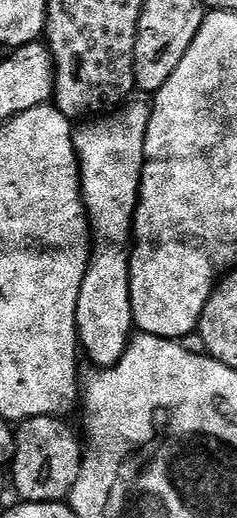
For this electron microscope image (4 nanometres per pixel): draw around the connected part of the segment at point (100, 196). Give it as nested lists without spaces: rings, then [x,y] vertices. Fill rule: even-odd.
[[[136,100],[79,123],[73,129],[74,153],[78,156],[82,178],[82,200],[86,203],[86,215],[90,217],[92,237],[90,265],[80,286],[74,326],[78,329],[81,351],[90,355],[94,363],[91,365],[98,370],[120,362],[135,327],[130,301],[130,254],[151,109],[147,101],[145,104]]]

